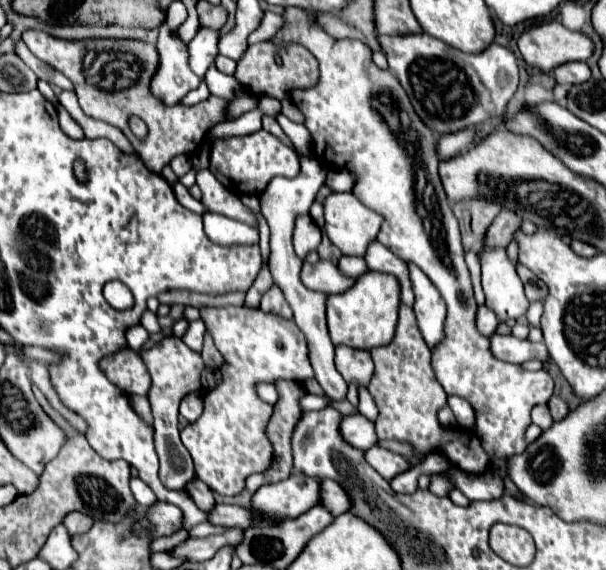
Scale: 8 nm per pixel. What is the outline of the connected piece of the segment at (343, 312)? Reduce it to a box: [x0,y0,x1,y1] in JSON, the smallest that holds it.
[326,270,400,350]

